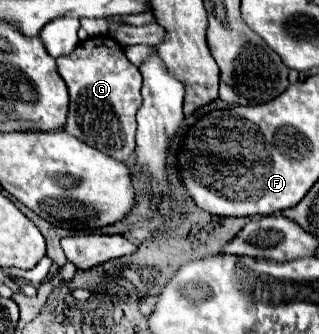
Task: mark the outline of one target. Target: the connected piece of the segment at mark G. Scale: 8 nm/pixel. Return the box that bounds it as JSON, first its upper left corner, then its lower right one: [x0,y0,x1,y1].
[57,36,141,160]

